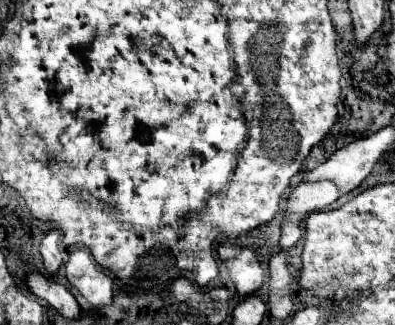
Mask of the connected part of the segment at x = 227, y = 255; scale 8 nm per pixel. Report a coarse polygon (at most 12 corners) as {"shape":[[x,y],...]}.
{"shape":[[222,245],[218,257],[236,295],[248,297],[264,283],[252,249]]}

